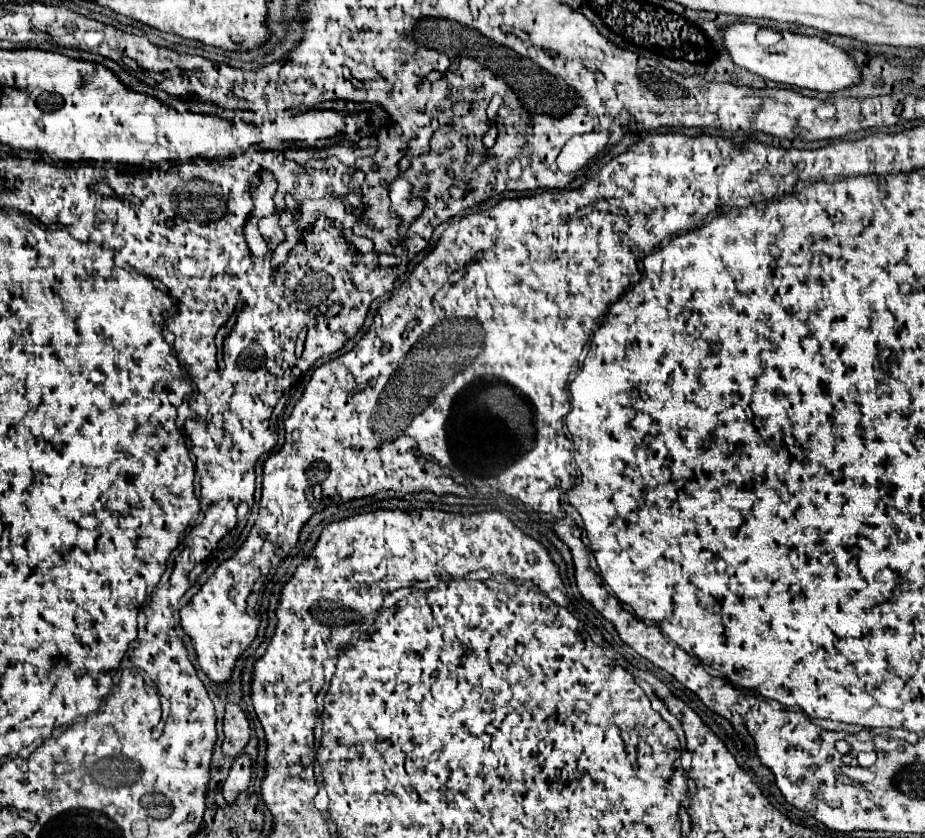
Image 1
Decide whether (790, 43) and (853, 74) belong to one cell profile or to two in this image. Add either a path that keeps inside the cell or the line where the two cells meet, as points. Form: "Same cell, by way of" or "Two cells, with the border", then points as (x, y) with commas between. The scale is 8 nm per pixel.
Same cell, by way of (821, 58)

